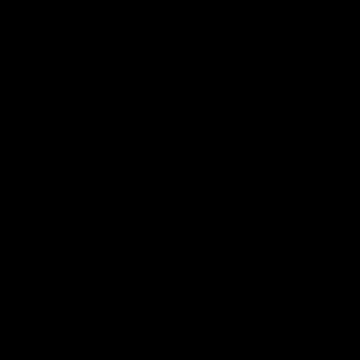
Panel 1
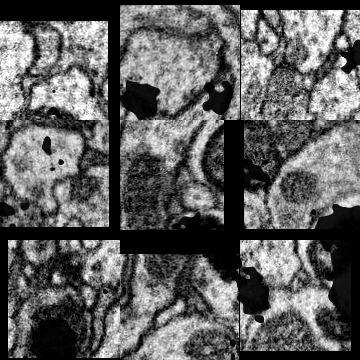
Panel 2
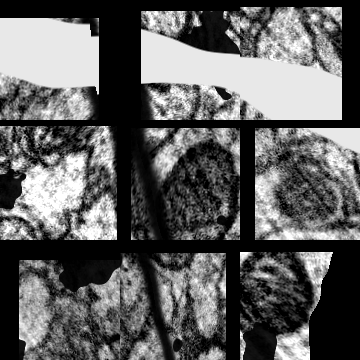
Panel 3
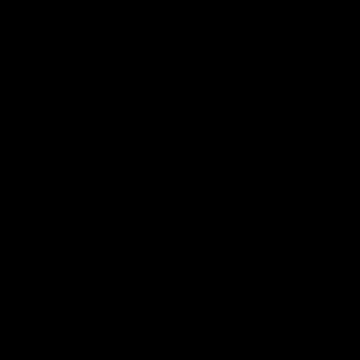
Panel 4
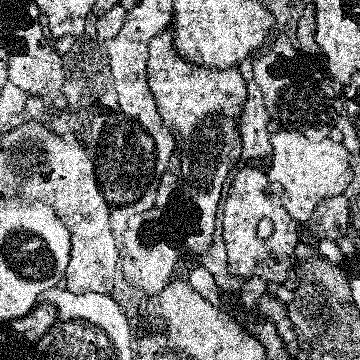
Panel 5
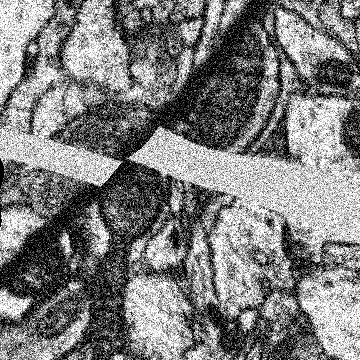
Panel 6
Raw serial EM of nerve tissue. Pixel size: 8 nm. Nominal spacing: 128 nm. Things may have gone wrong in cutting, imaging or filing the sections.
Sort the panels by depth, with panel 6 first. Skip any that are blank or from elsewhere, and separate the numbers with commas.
6, 3, 5, 2

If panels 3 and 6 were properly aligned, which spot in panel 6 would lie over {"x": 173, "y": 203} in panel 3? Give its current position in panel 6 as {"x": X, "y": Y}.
{"x": 140, "y": 174}

